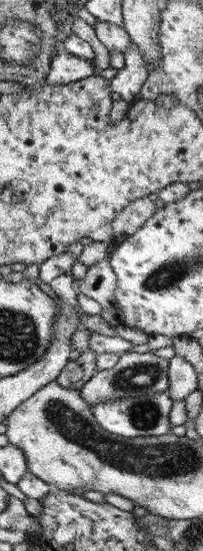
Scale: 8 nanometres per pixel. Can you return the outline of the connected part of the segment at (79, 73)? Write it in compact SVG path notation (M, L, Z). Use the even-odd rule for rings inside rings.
M58 51L51 61L50 73L44 82L48 86L62 86L93 76L96 63Z

